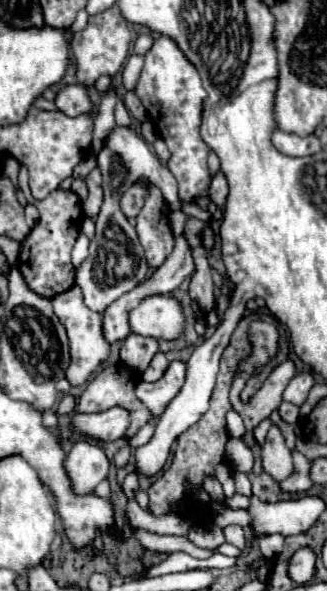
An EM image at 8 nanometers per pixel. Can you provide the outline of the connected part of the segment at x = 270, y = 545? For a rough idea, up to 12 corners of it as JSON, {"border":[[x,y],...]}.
{"border":[[263,534],[263,556],[275,558],[283,550],[281,534]]}

